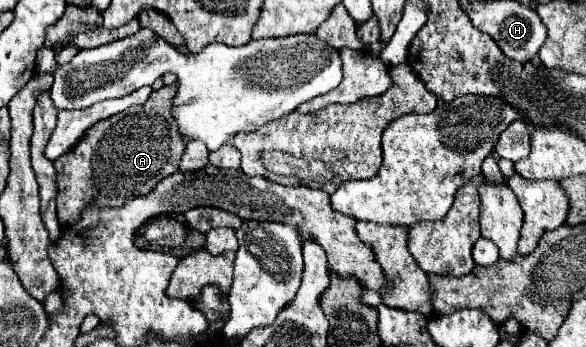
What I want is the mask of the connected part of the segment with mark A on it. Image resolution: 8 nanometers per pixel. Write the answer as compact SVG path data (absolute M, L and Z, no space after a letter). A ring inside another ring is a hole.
M165 85L153 91L143 105L95 123L69 153L55 159L59 185L57 219L63 227L77 223L87 203L95 207L121 207L133 197L147 195L163 177L177 171L185 141L171 115L175 91L175 85Z

